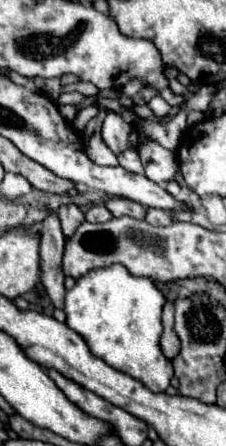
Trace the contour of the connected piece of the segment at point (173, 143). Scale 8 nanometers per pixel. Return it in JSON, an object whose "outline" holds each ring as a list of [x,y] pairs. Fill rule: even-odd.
{"outline":[[[179,111],[168,123],[162,125],[148,119],[140,119],[145,134],[149,139],[157,141],[161,146],[169,150],[177,150],[182,142],[187,129],[187,113]]]}

